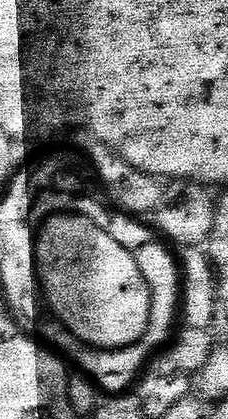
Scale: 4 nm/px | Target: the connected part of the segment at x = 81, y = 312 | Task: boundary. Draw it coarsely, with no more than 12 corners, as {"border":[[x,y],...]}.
{"border":[[79,214],[37,236],[50,311],[84,344],[127,348],[151,320],[128,245]]}

